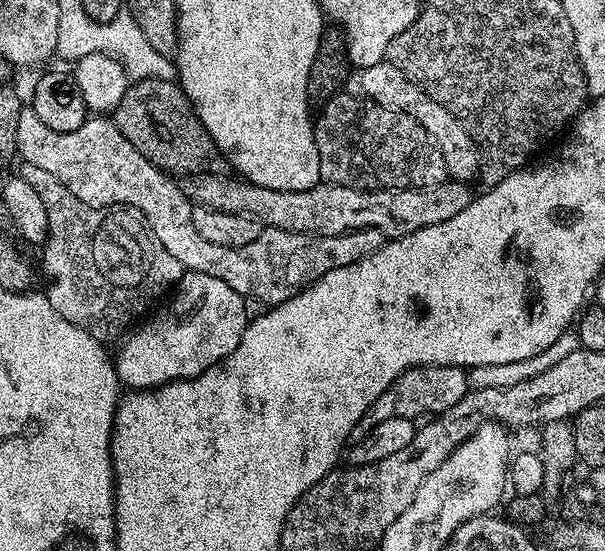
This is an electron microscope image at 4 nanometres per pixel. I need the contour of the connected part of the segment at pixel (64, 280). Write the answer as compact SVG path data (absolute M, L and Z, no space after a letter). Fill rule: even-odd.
M22 162L20 166L20 179L27 181L27 185L39 193L39 201L43 201L43 209L47 209L49 235L40 248L39 271L45 274L49 284L43 287L43 294L51 301L59 317L71 321L71 325L79 325L79 329L98 339L102 345L108 344L108 339L120 340L165 290L168 292L180 283L183 274L181 263L175 261L167 249L163 249L161 242L153 236L149 224L142 219L140 211L134 211L132 207L83 205L83 201L71 193L68 185L59 181L59 177L51 177L47 169L39 169L39 165L27 162Z

